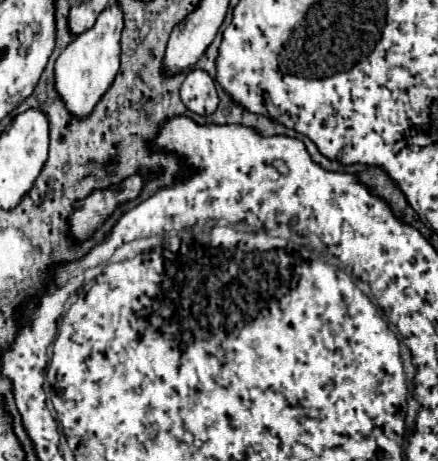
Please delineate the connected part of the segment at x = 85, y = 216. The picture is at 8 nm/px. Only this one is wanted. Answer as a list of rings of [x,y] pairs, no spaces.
[[[132,176],[124,180],[120,186],[92,192],[82,202],[76,202],[76,210],[70,222],[70,232],[74,240],[86,240],[108,218],[108,214],[114,212],[114,208],[120,202],[136,198],[138,192],[142,190],[144,180],[146,180],[144,176]]]

